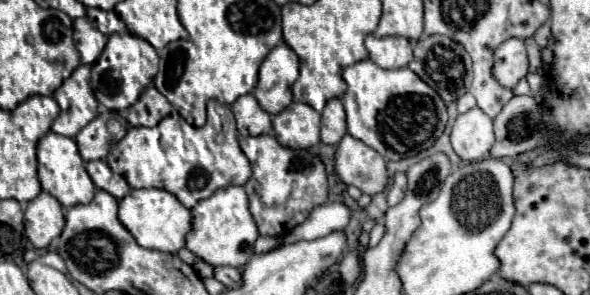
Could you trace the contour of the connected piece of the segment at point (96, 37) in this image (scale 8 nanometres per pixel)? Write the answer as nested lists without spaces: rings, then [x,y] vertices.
[[[80,17],[74,21],[74,45],[80,53],[82,63],[92,65],[100,57],[106,41],[108,41],[108,37],[104,33],[100,33],[98,29],[92,29],[92,25],[88,25],[86,17]]]

